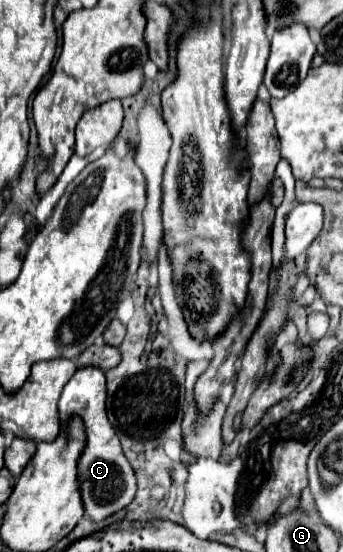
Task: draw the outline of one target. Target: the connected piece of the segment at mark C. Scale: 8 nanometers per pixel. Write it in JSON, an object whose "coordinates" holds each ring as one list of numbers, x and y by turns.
{"coordinates":[[86,366,78,368,72,380,64,386,60,402,60,424,66,428,66,422,72,416,78,416,86,430,86,446,78,458,78,488,82,494,82,504,86,518,92,522,106,520,108,516,124,510,136,496,136,476,128,458,122,452,120,440,112,430,106,414,106,378,100,368]]}

